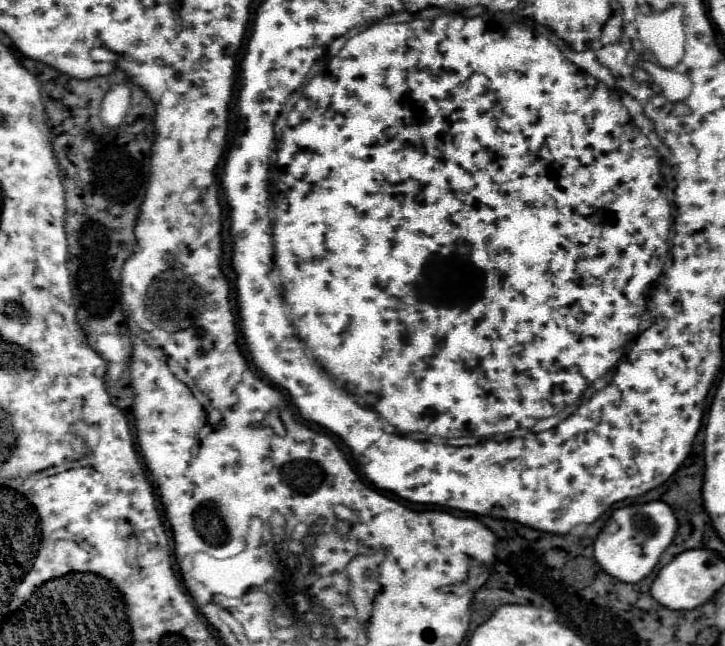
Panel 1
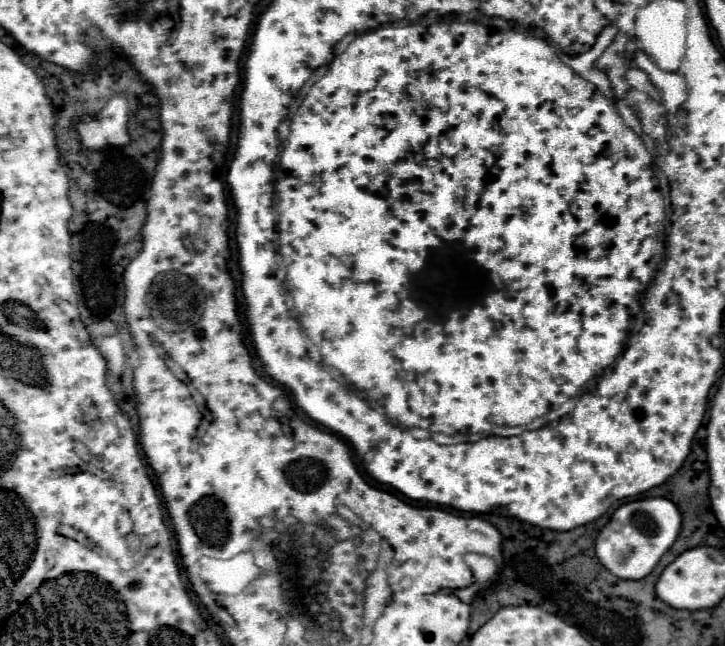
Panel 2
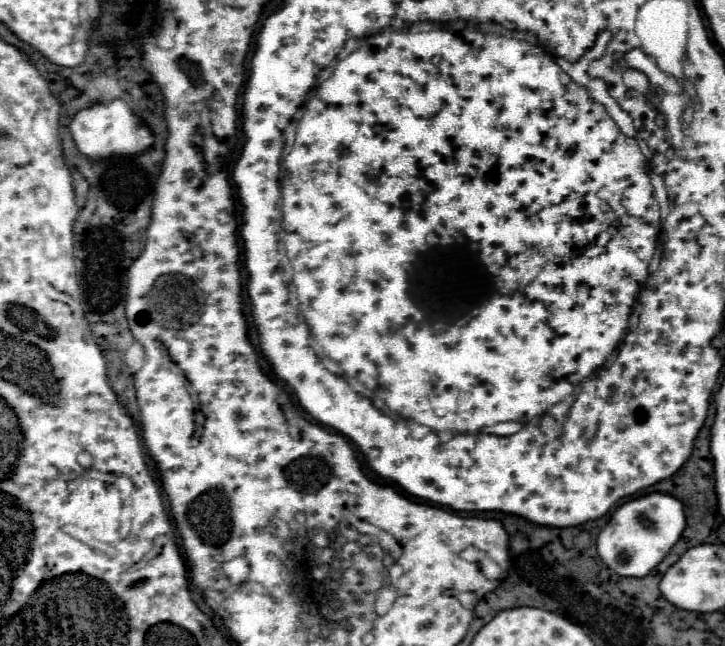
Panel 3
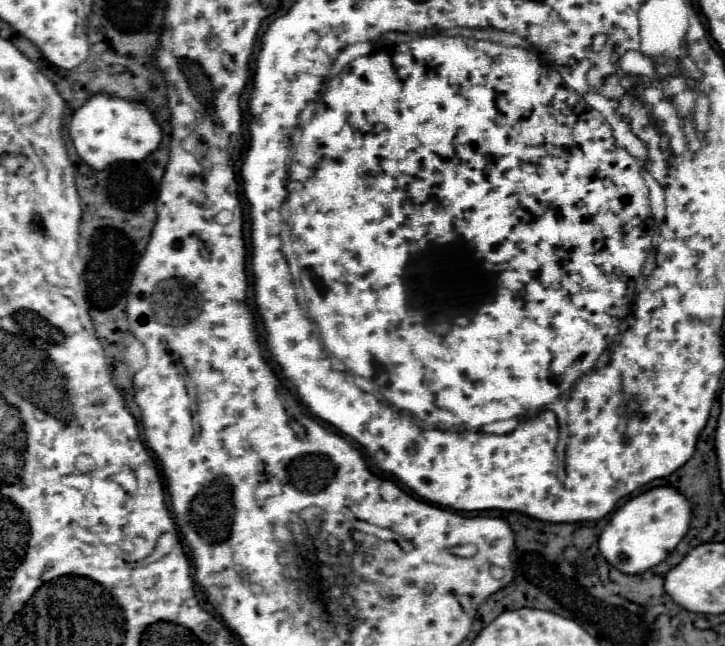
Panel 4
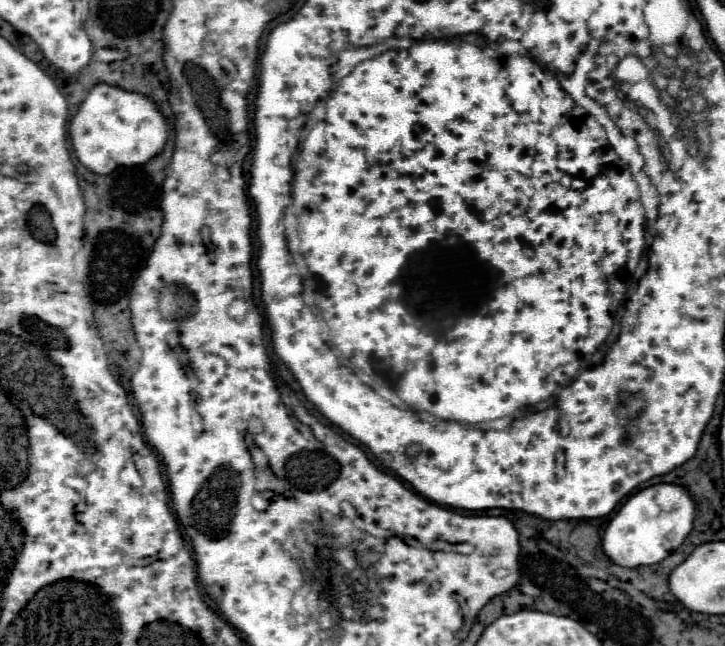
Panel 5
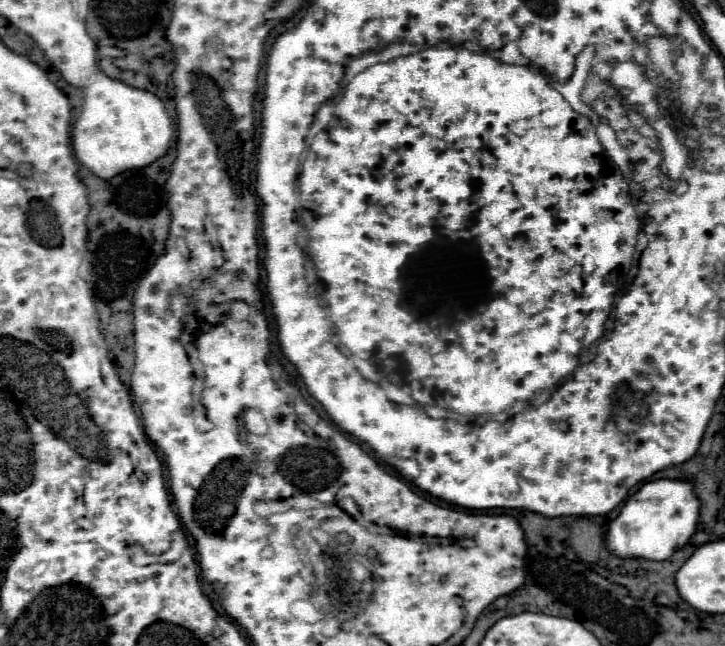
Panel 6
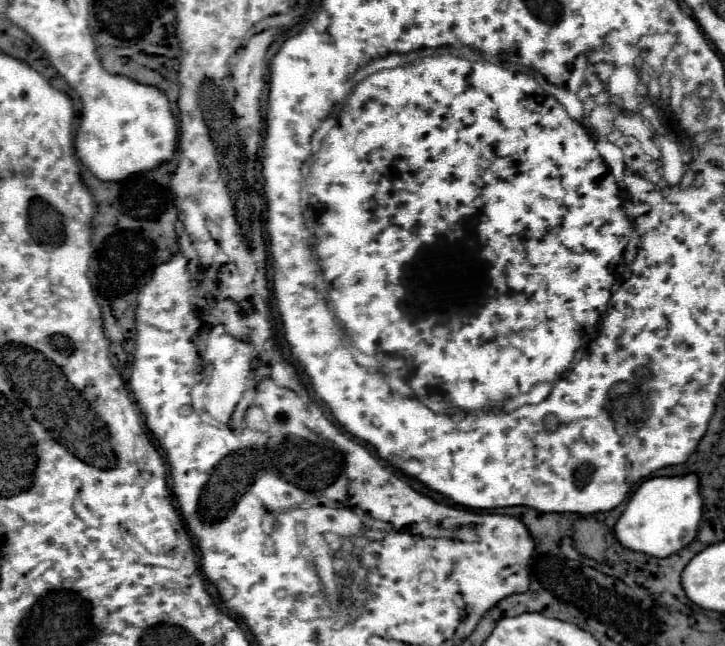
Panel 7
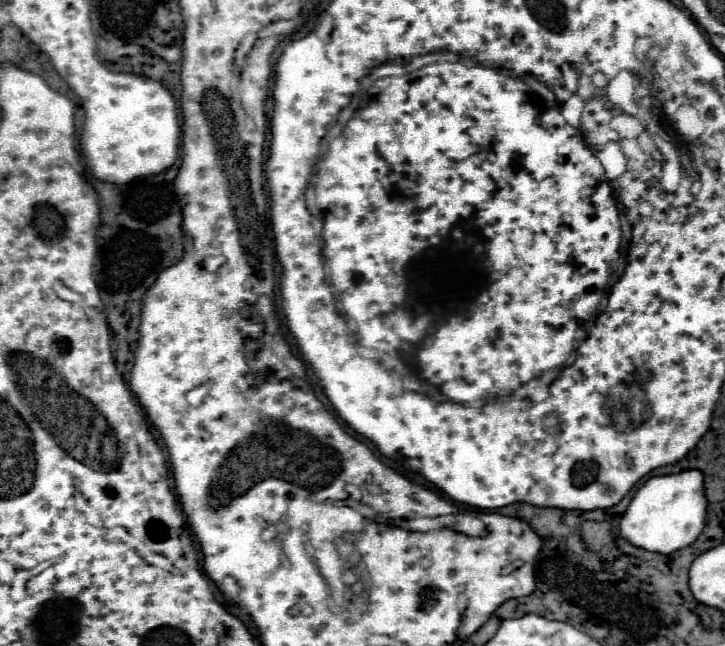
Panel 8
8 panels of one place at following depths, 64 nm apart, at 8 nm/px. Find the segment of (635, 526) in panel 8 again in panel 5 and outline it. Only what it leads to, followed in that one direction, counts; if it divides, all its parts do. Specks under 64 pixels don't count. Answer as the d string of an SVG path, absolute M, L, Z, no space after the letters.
M654 484L634 496L630 496L602 536L604 554L618 566L638 568L662 562L670 552L674 552L692 530L694 502L682 486L676 484Z

